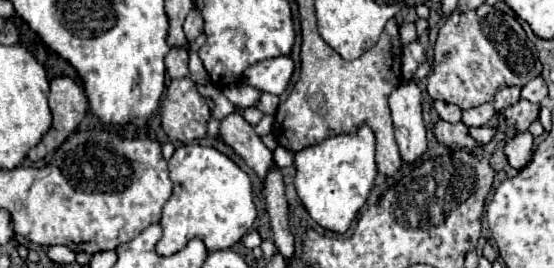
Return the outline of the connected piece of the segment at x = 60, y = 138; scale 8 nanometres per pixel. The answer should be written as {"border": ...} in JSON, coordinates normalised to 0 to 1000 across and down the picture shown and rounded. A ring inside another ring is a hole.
{"border":[[[123,284],[97,291],[90,306],[87,381],[97,455],[76,530],[51,567],[58,604],[76,604],[90,567],[97,567],[141,478],[159,418],[159,366],[152,336]]]}

